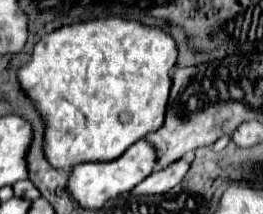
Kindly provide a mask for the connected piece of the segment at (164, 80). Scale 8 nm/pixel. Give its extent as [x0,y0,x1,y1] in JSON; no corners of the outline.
[18,19,176,169]

